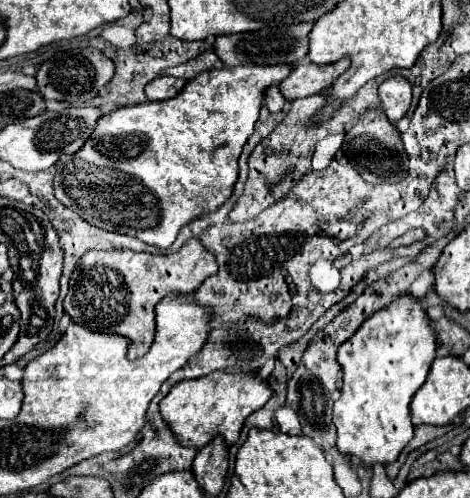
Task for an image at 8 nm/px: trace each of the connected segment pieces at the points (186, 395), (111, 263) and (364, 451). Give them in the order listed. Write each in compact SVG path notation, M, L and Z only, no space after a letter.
M216 370L208 376L174 384L170 394L160 402L160 414L172 426L172 432L182 444L202 448L218 434L222 434L228 444L234 444L238 440L238 432L244 426L244 420L262 408L272 398L272 394L274 390L270 384L258 374L232 374Z
M190 238L178 252L174 254L148 254L148 252L134 252L134 250L90 250L86 252L80 262L76 264L76 270L70 278L70 290L64 298L64 310L72 316L72 322L82 324L84 328L96 330L96 332L110 332L120 334L132 340L128 358L144 356L148 346L154 338L154 308L156 304L168 294L168 292L194 292L208 276L214 276L218 272L216 256L208 250L204 250L200 238Z
M410 294L394 298L388 306L372 314L364 324L338 348L338 364L344 374L340 398L334 402L334 424L338 428L338 448L342 454L358 456L366 466L376 462L388 464L398 458L402 448L414 434L410 402L426 380L426 374L436 358L438 342L436 332L430 326L430 318L422 302Z

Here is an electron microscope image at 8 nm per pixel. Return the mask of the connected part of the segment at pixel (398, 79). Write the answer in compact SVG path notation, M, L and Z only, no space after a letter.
M390 76L388 80L384 80L380 84L378 94L380 94L382 108L388 116L388 120L392 124L396 124L406 114L406 110L410 108L412 84L404 76Z

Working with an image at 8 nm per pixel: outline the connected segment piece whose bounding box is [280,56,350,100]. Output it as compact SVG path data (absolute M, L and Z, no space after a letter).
M344 56L338 62L332 64L312 64L312 62L302 62L296 64L290 72L288 78L280 82L280 92L284 94L286 100L296 100L296 98L306 98L312 94L320 94L326 88L334 84L334 80L344 74L350 68L348 56Z

